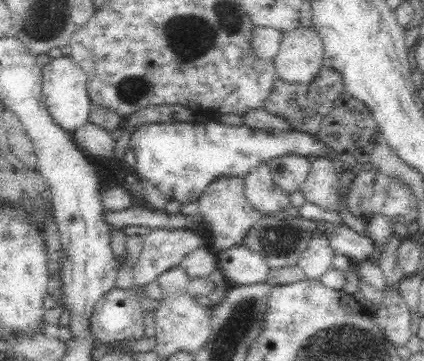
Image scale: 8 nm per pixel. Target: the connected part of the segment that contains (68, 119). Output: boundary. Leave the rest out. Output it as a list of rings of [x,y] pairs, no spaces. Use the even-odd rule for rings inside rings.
[[[61,55],[53,58],[43,67],[41,91],[50,116],[67,133],[74,132],[78,126],[88,124],[92,104],[87,91],[87,78],[85,72],[74,63],[72,57]]]

